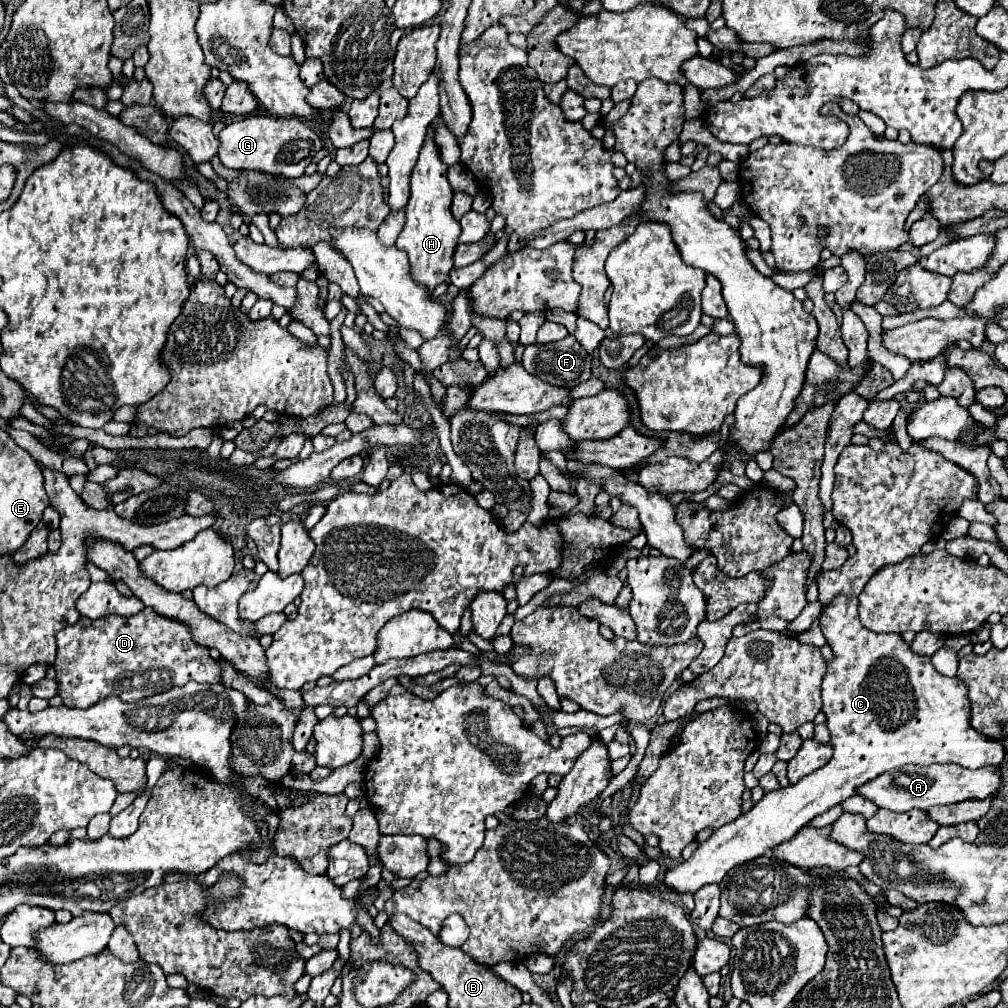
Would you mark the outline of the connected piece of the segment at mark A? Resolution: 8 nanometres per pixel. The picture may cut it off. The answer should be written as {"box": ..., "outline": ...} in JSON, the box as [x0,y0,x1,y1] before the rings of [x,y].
{"box":[857,763,1001,811],"outline":[[[935,763],[935,765],[903,765],[891,773],[883,773],[881,779],[867,781],[857,789],[859,795],[873,801],[877,807],[885,807],[891,811],[911,811],[911,809],[929,809],[933,805],[951,805],[965,799],[985,799],[999,791],[1001,775],[999,767],[983,767],[983,769],[967,769],[955,763]]]}

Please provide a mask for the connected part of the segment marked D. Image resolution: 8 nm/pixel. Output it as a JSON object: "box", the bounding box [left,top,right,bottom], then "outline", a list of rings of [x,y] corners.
{"box":[53,607,223,709],"outline":[[[145,607],[141,613],[133,617],[103,617],[99,621],[91,621],[83,617],[77,625],[71,625],[57,633],[57,659],[53,663],[57,671],[57,681],[61,683],[59,695],[63,703],[71,709],[87,709],[107,697],[119,697],[123,701],[139,701],[143,697],[151,697],[155,693],[163,693],[171,687],[183,687],[189,681],[197,683],[221,683],[223,659],[213,659],[209,649],[197,645],[191,637],[191,629],[177,621],[155,613]]]}

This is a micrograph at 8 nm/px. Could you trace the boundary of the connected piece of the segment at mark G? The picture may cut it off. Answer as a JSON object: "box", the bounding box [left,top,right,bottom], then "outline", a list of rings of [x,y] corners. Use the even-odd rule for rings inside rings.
{"box":[219,115,323,177],"outline":[[[249,115],[243,121],[227,125],[219,133],[219,159],[225,167],[231,169],[255,169],[255,171],[265,171],[271,175],[281,175],[281,177],[301,177],[305,173],[305,167],[311,163],[313,155],[323,147],[321,139],[317,133],[301,119],[279,119],[279,117],[269,117],[269,115]]]}

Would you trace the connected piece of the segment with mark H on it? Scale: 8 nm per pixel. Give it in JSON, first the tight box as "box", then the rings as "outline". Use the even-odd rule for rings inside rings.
{"box":[395,127,461,291],"outline":[[[429,127],[419,159],[411,171],[411,197],[405,209],[407,221],[395,245],[409,255],[415,281],[423,281],[431,291],[435,285],[443,283],[449,271],[453,269],[451,257],[457,245],[457,237],[461,233],[459,221],[455,221],[451,213],[451,199],[453,199],[453,189],[447,179],[447,165],[441,161],[439,147],[435,145],[435,129]]]}

